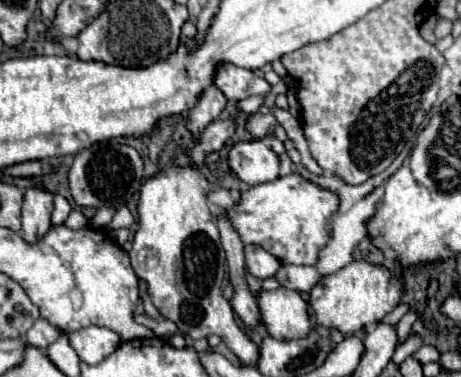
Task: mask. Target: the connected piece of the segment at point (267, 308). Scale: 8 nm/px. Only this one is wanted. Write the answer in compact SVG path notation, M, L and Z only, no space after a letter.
M279 287L275 291L257 293L261 323L275 339L301 339L311 331L307 303L293 291Z

